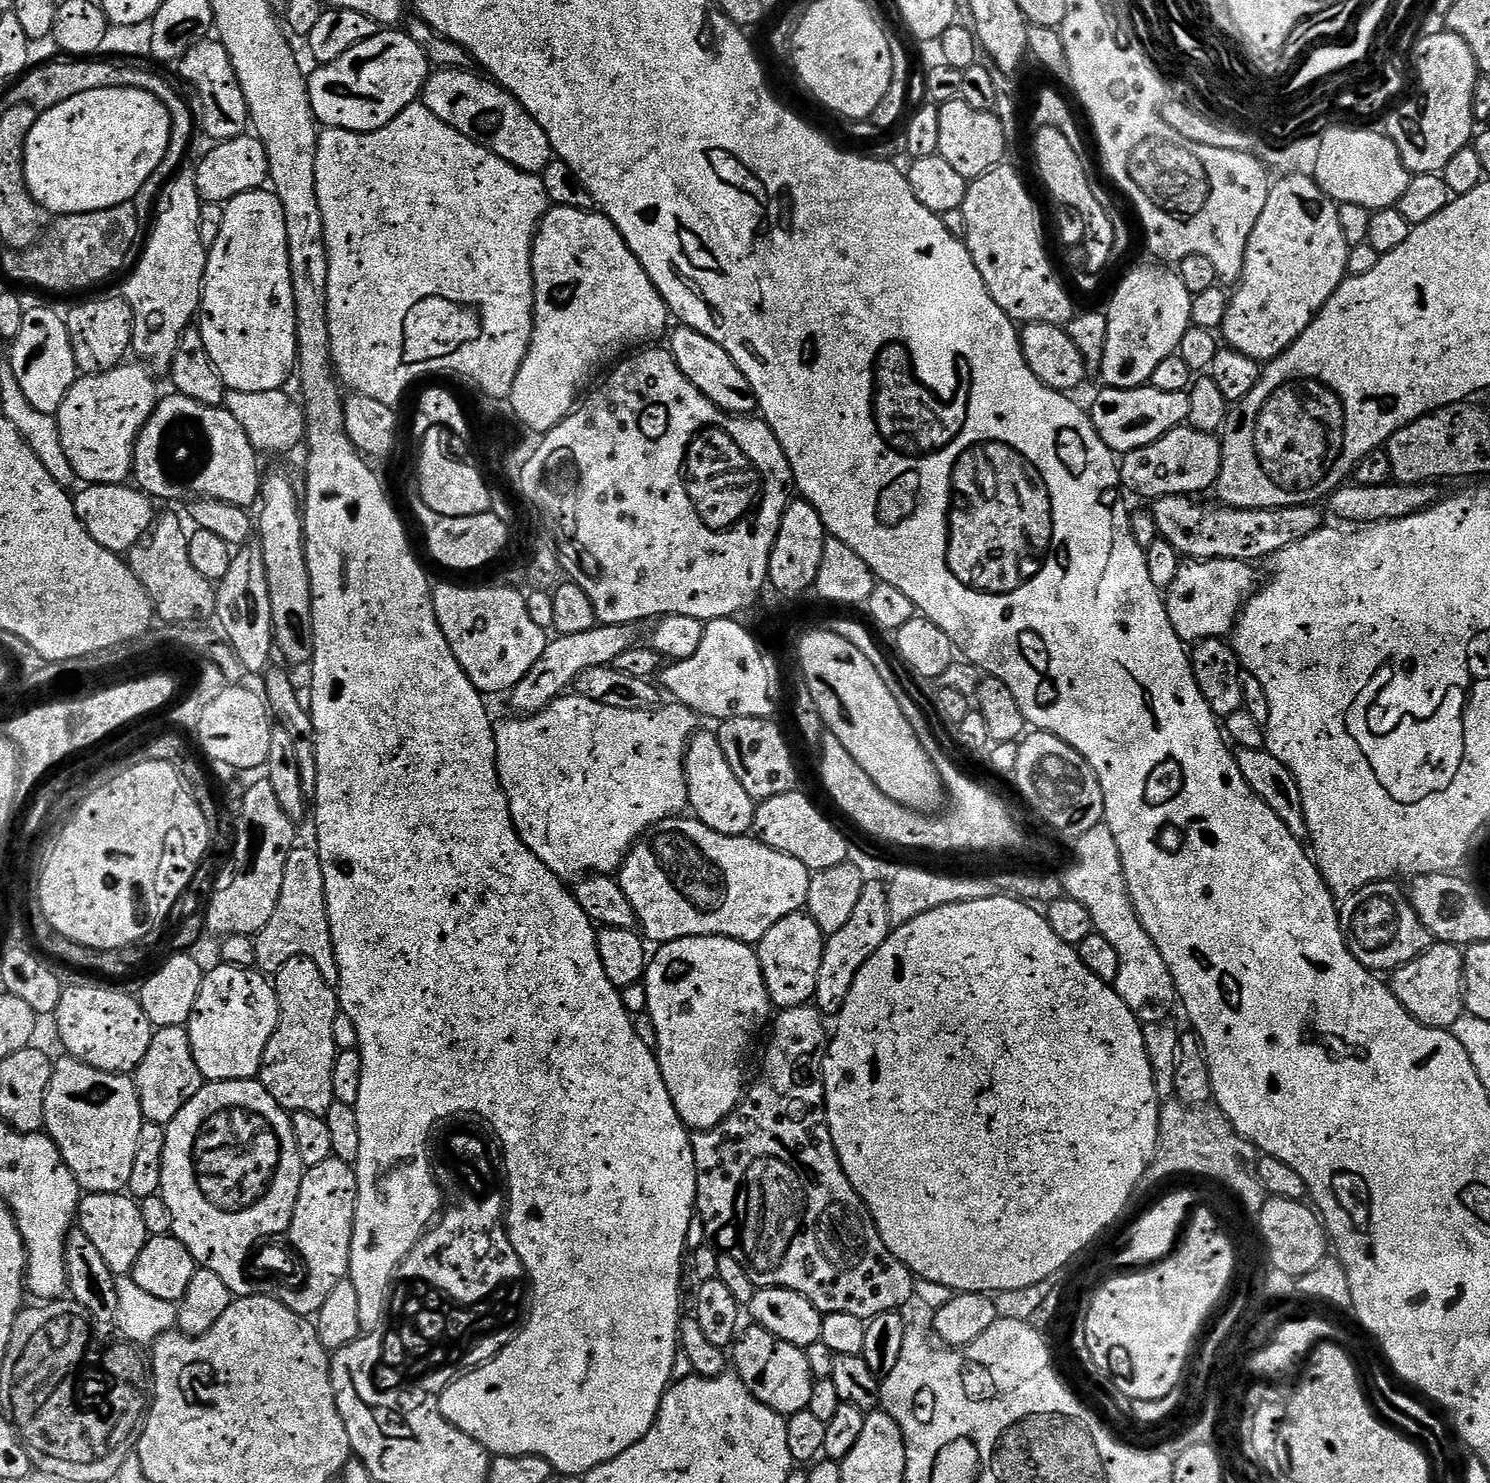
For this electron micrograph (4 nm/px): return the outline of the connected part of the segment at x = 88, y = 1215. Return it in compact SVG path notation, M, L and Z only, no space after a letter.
M89 1192L81 1195L78 1226L86 1238L94 1242L94 1247L102 1253L106 1266L110 1266L115 1276L131 1273L134 1262L138 1262L138 1254L142 1254L142 1246L146 1246L150 1239L139 1203L119 1192Z

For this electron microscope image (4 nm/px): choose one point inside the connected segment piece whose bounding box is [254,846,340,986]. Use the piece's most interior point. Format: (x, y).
(300, 927)

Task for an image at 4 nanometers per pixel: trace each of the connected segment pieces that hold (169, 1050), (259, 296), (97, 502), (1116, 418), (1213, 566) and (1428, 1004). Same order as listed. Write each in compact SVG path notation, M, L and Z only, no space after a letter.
M170 1026L158 1028L152 1033L150 1050L146 1050L146 1058L134 1073L138 1102L142 1106L145 1121L150 1124L167 1125L202 1090L206 1083L202 1070L198 1070L198 1062L194 1062L194 1054L190 1046L187 1027Z
M257 190L238 194L224 205L222 231L218 234L218 242L207 249L208 261L204 271L204 293L200 296L200 311L198 313L198 327L202 334L202 342L206 342L206 354L210 354L210 362L218 370L222 382L229 392L234 391L278 391L285 387L287 380L293 379L297 371L296 363L296 307L294 306L294 290L292 289L292 275L290 274L290 254L286 242L286 214L282 210L282 202L271 190Z
M127 483L90 484L81 489L81 492L74 496L76 513L86 526L90 538L94 538L98 546L106 546L106 550L117 554L127 554L151 533L158 512L157 509L152 509L154 501L148 493Z
M1151 386L1143 388L1110 388L1101 387L1096 401L1090 407L1094 430L1106 442L1113 454L1133 452L1150 442L1158 442L1170 430L1181 427L1190 414L1190 398L1187 392L1166 394Z
M1189 560L1181 563L1174 582L1166 589L1164 605L1168 611L1170 622L1181 640L1185 642L1199 642L1224 638L1235 629L1236 619L1245 604L1252 599L1257 591L1256 572L1251 563L1242 560Z
M1436 942L1431 946L1425 947L1409 964L1403 964L1395 969L1390 976L1390 987L1398 1002L1402 1002L1402 1006L1419 1024L1424 1024L1428 1028L1451 1030L1458 1018L1466 1012L1464 954L1454 944Z

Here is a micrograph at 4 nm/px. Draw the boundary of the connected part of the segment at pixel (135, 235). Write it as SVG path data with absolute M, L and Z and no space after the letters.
M129 202L110 210L55 217L39 244L8 254L12 256L4 260L5 274L12 280L21 280L48 292L84 292L118 275L140 236L140 216L136 206Z

